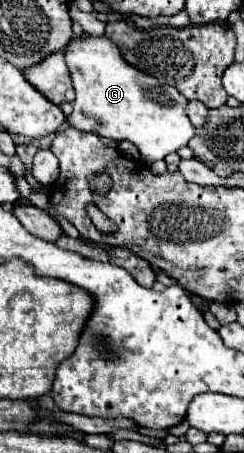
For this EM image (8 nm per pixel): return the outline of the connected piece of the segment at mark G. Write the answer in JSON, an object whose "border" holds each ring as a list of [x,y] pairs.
{"border":[[[105,36],[71,40],[65,48],[65,60],[75,88],[73,114],[67,118],[69,126],[117,142],[129,140],[137,146],[147,164],[163,160],[197,136],[197,128],[187,116],[189,100],[177,88],[159,84],[153,76],[127,66],[119,56],[119,48]]]}

